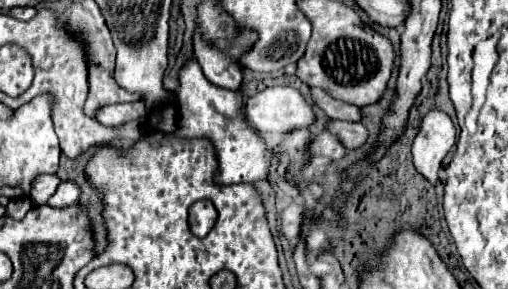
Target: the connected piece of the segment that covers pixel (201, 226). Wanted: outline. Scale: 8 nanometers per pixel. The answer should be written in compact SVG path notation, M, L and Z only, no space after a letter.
M196 202L196 204L190 206L190 210L188 210L190 230L192 230L198 238L204 238L204 236L212 230L214 220L216 220L216 208L214 208L212 202Z

